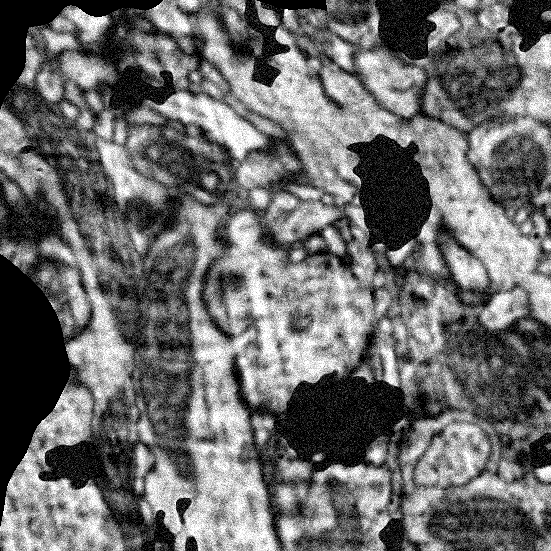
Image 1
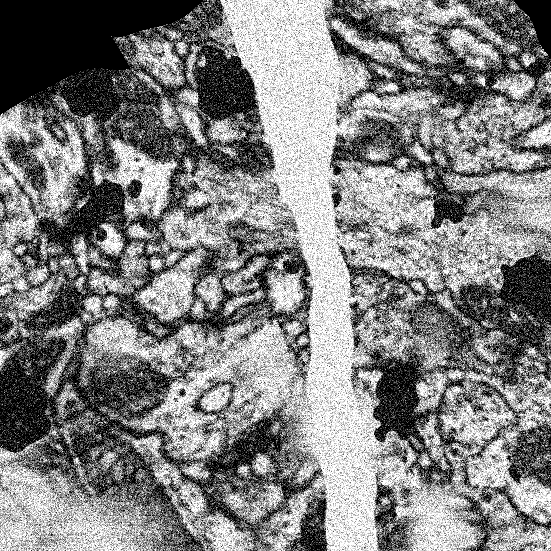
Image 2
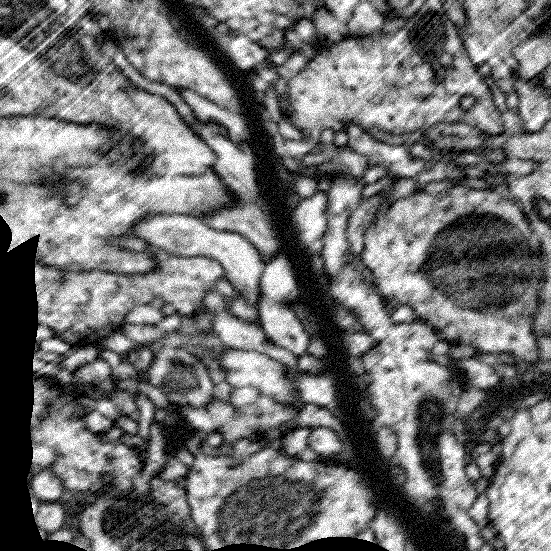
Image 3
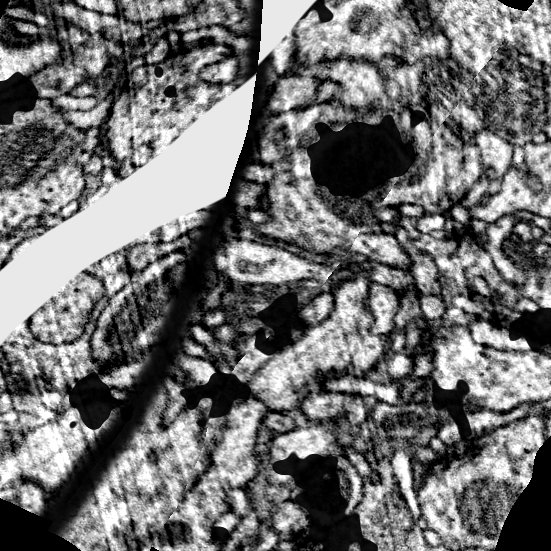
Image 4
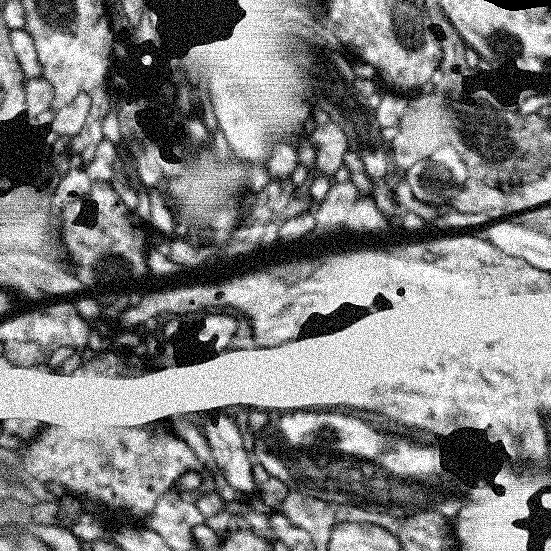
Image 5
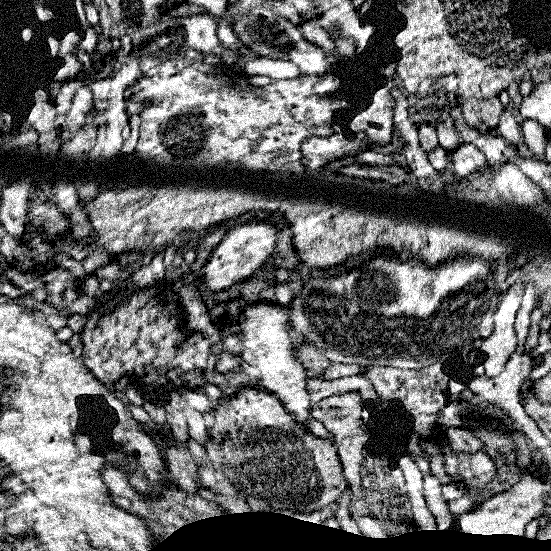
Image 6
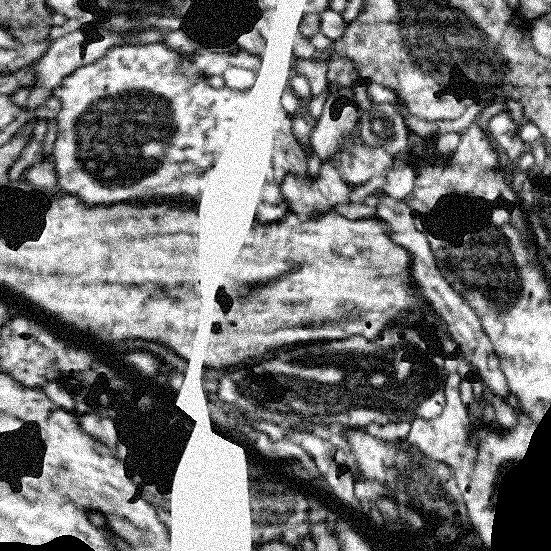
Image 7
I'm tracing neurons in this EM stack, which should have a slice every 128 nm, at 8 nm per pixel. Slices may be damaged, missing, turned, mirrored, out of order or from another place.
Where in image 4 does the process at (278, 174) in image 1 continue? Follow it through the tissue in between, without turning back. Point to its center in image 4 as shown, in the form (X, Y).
(383, 301)

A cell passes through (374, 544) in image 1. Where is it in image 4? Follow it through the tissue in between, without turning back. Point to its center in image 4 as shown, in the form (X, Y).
(158, 104)

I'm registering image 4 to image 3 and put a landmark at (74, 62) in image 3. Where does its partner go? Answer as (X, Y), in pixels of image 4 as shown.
(37, 437)

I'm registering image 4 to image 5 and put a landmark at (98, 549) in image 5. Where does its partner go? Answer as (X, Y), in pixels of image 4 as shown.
(121, 66)

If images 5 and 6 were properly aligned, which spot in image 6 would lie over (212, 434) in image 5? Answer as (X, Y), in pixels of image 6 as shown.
(239, 290)

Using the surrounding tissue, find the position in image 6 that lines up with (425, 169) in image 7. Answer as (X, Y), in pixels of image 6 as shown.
(467, 153)

